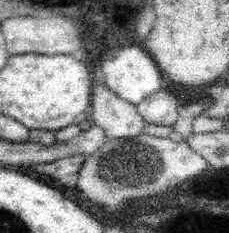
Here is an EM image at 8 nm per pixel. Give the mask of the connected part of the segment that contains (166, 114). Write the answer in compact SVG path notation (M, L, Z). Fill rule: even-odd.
M162 89L138 104L137 111L145 124L170 126L176 122L179 106L177 97Z

